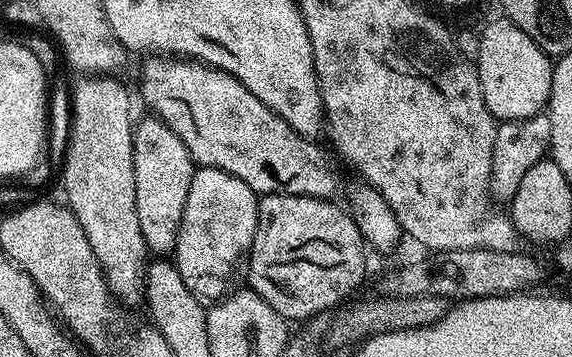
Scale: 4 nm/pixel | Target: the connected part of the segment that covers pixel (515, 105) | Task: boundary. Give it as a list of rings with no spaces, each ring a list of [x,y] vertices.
[[[500,17],[494,22],[487,23],[485,31],[480,31],[481,43],[475,65],[479,84],[483,88],[483,100],[494,119],[514,122],[520,118],[530,118],[542,113],[548,107],[554,63],[551,61],[550,55],[543,53],[539,44],[535,44],[535,40],[531,40],[531,36],[527,36],[527,32],[523,32],[515,23],[509,21],[508,17]]]

